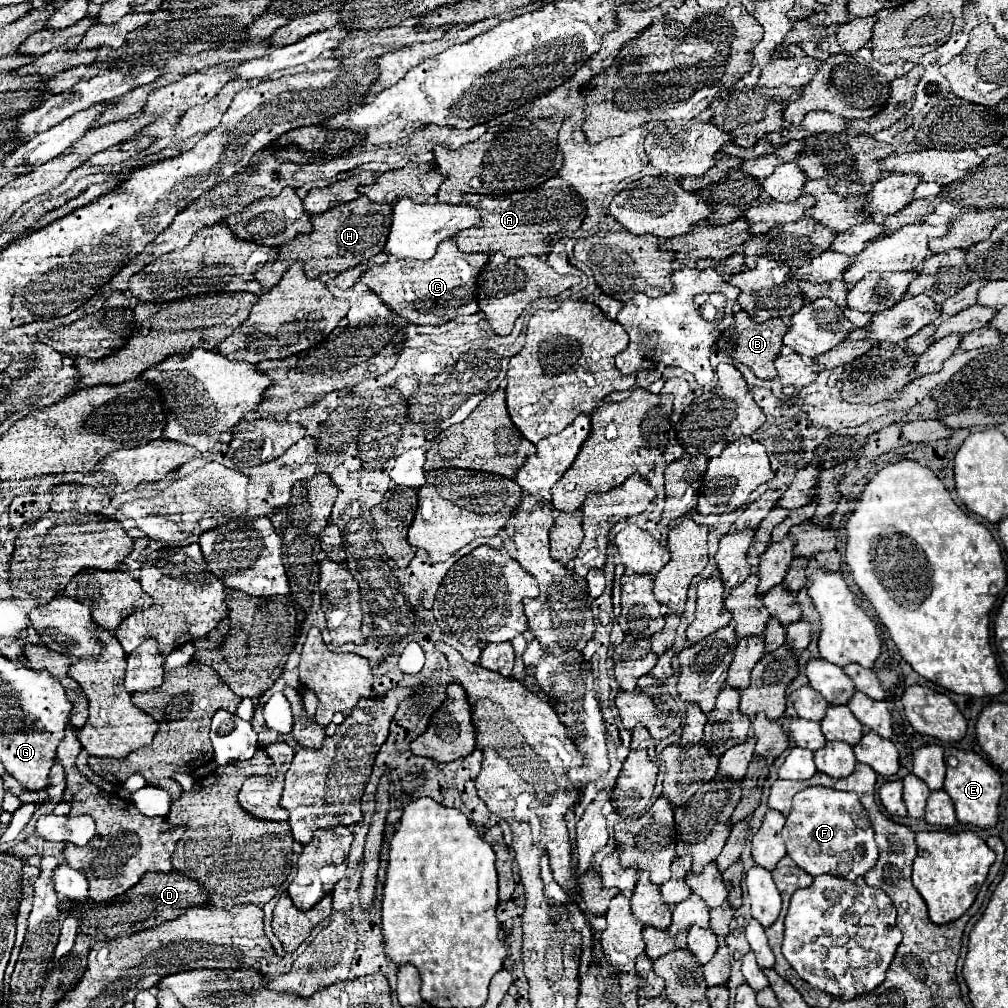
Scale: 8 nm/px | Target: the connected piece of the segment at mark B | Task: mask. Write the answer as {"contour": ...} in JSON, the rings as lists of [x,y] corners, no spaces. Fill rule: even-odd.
{"contour":[[[737,312],[735,314],[735,322],[737,322],[735,328],[729,328],[719,338],[717,350],[721,350],[727,356],[731,356],[731,358],[747,364],[759,378],[763,378],[763,380],[775,380],[777,378],[777,370],[775,370],[773,362],[775,362],[775,358],[781,352],[783,336],[787,334],[789,324],[783,324],[783,320],[769,320],[769,322],[757,324],[757,322],[753,322],[753,318],[747,312]]]}

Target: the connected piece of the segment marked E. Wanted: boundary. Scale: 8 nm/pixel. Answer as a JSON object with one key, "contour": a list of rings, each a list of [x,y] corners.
{"contour":[[[959,748],[945,750],[945,758],[947,758],[945,792],[951,796],[955,804],[957,818],[963,824],[971,824],[977,828],[993,828],[999,820],[999,800],[1003,794],[1003,782],[999,772],[991,764],[987,764],[981,756]]]}

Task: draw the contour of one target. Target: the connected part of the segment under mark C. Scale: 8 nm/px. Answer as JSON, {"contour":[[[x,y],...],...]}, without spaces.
{"contour":[[[445,240],[439,252],[429,262],[397,260],[367,270],[359,280],[367,284],[393,312],[407,318],[411,324],[441,326],[457,316],[479,312],[475,280],[487,264],[487,254],[465,254],[453,240]]]}

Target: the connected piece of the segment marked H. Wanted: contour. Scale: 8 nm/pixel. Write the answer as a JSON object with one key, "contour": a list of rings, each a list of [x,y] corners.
{"contour":[[[359,196],[359,200],[339,204],[329,212],[311,216],[313,222],[311,236],[299,234],[295,240],[291,240],[291,244],[279,246],[281,258],[275,264],[265,264],[255,278],[263,284],[263,288],[271,290],[283,278],[287,268],[297,260],[301,260],[307,266],[307,276],[311,278],[317,278],[323,272],[337,272],[337,274],[345,272],[361,264],[363,260],[383,252],[391,228],[391,214],[393,214],[391,204],[377,204],[371,202],[367,196]]]}

